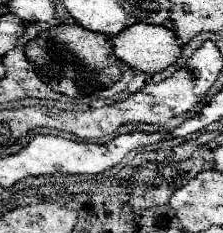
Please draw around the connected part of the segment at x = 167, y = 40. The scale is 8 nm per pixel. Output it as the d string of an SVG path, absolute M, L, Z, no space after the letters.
M133 24L113 38L115 54L139 72L163 72L181 56L173 30L153 24Z

